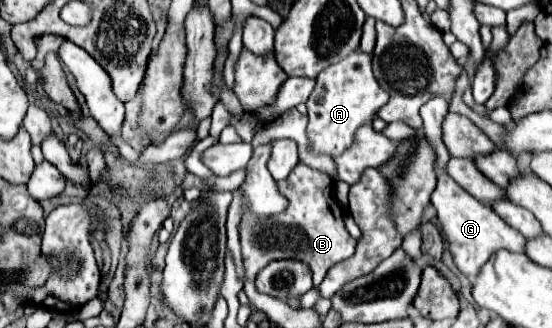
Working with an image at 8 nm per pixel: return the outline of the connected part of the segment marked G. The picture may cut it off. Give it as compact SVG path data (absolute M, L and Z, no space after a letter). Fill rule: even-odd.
M438 163L434 169L438 171L438 187L432 193L432 205L436 207L436 217L440 221L442 233L446 235L446 239L450 243L450 251L454 255L454 263L468 279L476 279L476 275L480 273L482 265L498 249L524 253L526 239L522 239L522 235L518 231L514 231L508 223L504 223L494 213L492 207L486 207L484 203L476 201L470 193L462 191L462 187L458 187L454 183L454 179L450 179L450 175L446 175L446 167L444 165Z

